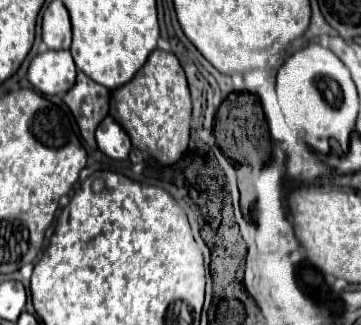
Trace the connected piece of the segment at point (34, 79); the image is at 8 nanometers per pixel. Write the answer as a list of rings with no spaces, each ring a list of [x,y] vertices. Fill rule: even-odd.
[[[48,50],[38,54],[28,68],[30,84],[50,96],[50,94],[64,94],[74,86],[76,80],[76,66],[70,56],[70,50]]]

